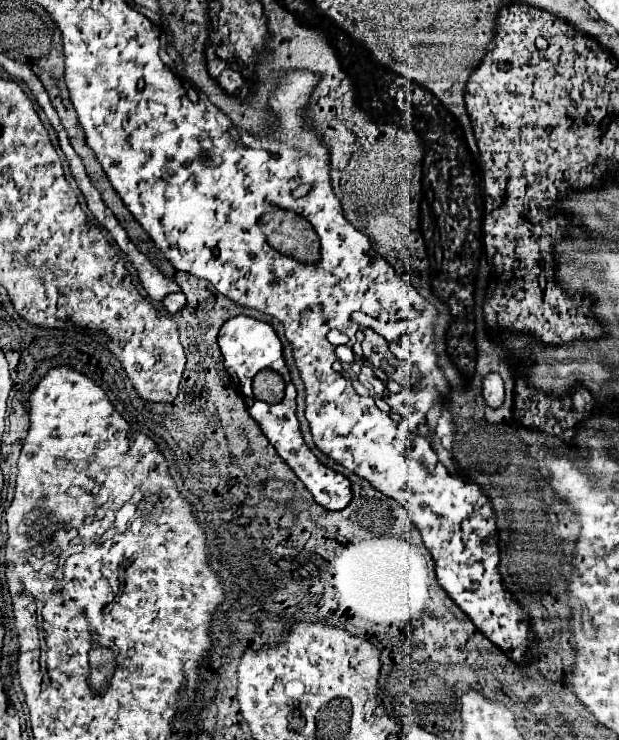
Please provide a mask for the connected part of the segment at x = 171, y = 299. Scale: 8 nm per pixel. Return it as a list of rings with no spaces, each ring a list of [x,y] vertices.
[[[179,292],[179,294],[169,294],[165,300],[163,300],[163,306],[167,312],[171,314],[179,314],[185,306],[187,306],[187,300],[185,300],[185,294]]]

